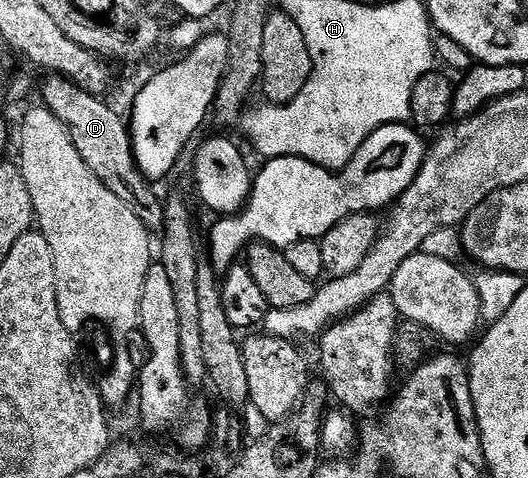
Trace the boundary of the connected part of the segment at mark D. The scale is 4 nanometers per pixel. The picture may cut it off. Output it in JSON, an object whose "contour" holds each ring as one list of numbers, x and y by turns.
{"contour":[[56,74,48,75,41,88,42,105,63,125,78,150,84,164,120,201,133,206,137,217,151,232,164,227,165,209,162,201,157,202,152,188,135,165,131,149,130,131,124,119,114,115,104,99,75,86,69,79]]}

